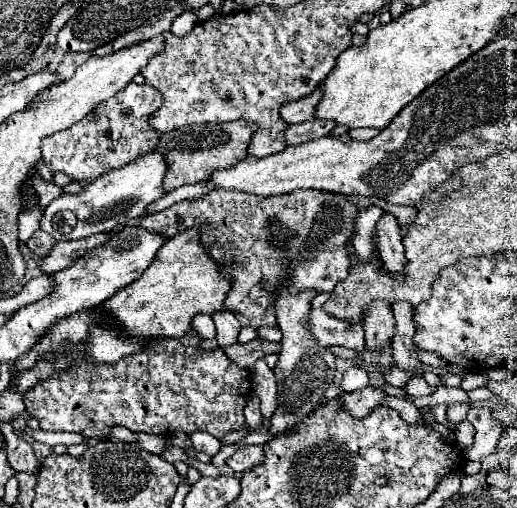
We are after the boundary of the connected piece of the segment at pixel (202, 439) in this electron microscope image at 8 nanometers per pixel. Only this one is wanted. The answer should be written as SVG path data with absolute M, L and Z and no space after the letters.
M193 432L193 434L189 434L189 440L197 452L207 454L207 456L215 456L221 450L221 440L207 432Z

